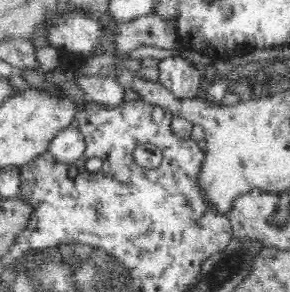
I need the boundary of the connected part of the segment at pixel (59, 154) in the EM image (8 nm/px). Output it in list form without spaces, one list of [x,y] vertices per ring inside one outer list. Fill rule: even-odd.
[[[65,127],[50,142],[48,151],[57,162],[73,165],[82,157],[86,149],[84,138],[78,128]]]

